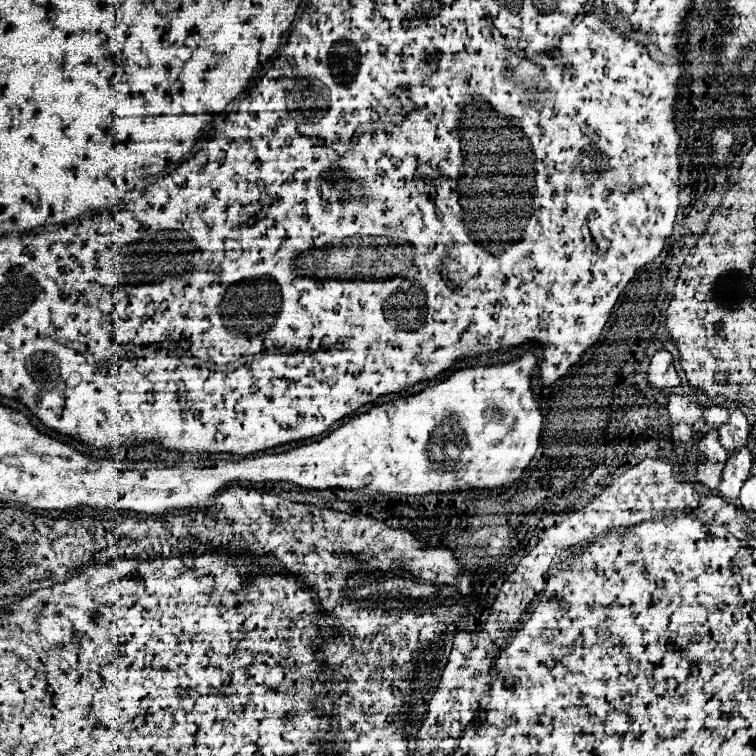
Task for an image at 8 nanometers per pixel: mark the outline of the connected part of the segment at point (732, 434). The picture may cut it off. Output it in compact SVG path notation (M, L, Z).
M735 408L735 410L731 412L729 422L719 428L719 436L721 436L723 448L725 448L729 454L747 444L749 424L747 424L747 418L741 416L741 408Z

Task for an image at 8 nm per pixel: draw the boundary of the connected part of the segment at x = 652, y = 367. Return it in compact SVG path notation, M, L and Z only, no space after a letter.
M657 350L649 362L649 384L657 388L673 388L679 384L679 374L669 350Z

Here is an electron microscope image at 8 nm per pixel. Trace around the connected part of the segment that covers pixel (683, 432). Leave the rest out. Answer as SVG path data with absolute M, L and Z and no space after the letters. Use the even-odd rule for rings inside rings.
M679 422L679 424L673 426L673 438L675 438L675 440L689 442L689 440L693 440L693 436L695 436L695 432L693 432L693 428L691 428L689 424Z

